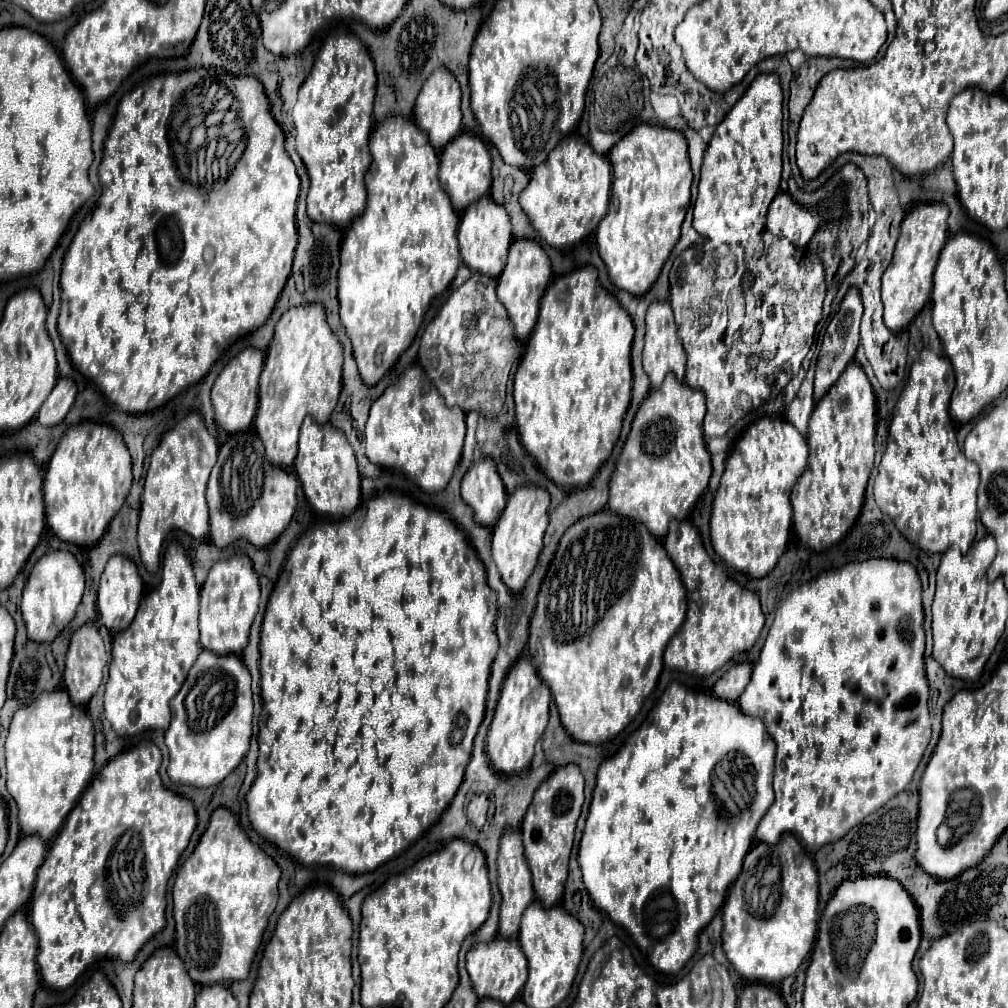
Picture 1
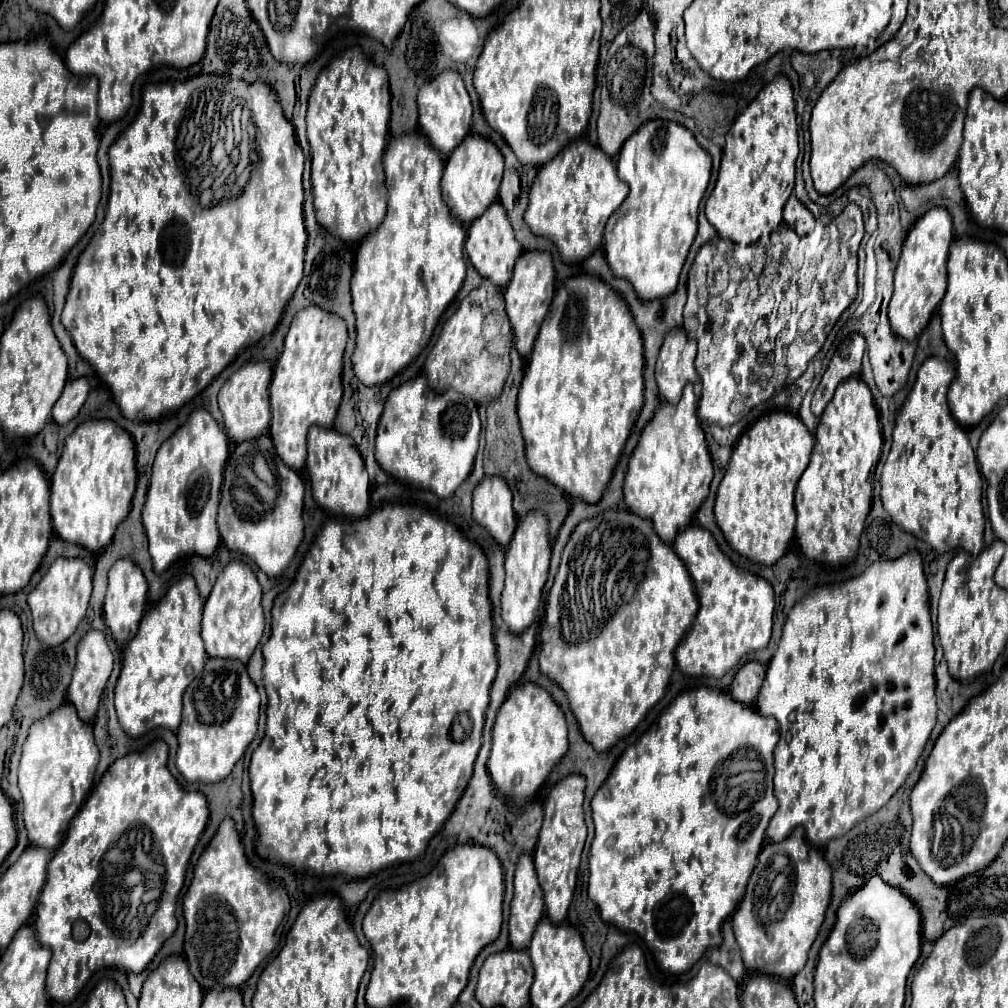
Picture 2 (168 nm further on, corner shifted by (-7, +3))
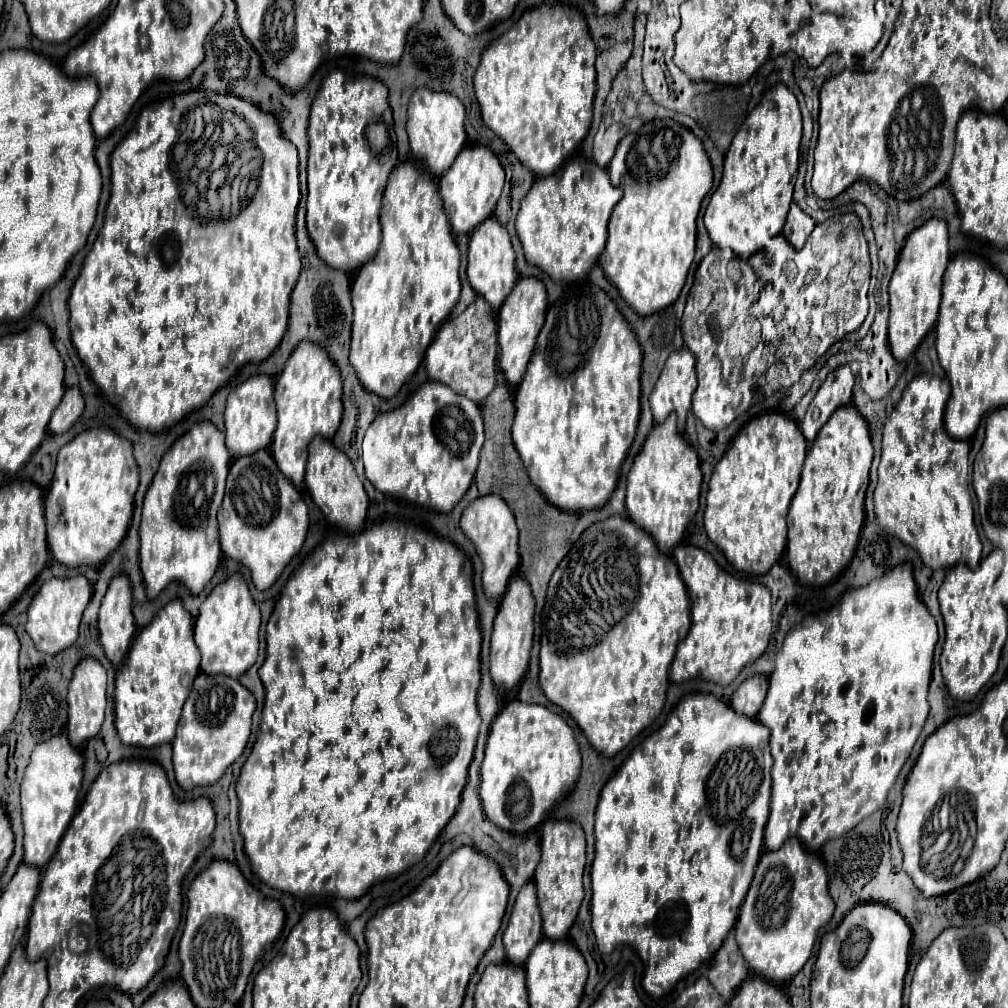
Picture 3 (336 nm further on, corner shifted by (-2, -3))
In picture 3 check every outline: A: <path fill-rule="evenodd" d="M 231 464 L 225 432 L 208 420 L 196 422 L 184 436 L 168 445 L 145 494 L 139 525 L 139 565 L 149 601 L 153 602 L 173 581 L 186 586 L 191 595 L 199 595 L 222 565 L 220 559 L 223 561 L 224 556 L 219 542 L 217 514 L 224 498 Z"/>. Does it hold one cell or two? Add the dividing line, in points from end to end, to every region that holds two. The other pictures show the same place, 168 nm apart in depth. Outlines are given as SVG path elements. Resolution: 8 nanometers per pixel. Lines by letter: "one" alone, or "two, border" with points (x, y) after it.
A: one

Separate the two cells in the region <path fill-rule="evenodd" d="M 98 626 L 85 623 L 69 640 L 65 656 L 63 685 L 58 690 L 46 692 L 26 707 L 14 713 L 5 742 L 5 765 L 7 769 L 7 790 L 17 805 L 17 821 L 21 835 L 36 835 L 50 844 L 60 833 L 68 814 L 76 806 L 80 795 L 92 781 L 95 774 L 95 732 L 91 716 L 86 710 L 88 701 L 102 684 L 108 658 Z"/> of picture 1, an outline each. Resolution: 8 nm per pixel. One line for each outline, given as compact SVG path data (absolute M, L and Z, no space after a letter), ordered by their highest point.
M85 623L72 634L69 640L70 644L65 656L66 668L63 672L62 686L65 687L68 697L72 699L73 704L76 704L76 706L86 708L88 701L96 694L102 684L108 658L103 639L98 631L96 624Z
M65 687L46 692L26 707L14 713L5 742L7 790L17 805L17 821L21 835L36 835L50 844L60 833L68 814L76 806L80 795L95 774L95 732L91 716L85 707L76 706Z

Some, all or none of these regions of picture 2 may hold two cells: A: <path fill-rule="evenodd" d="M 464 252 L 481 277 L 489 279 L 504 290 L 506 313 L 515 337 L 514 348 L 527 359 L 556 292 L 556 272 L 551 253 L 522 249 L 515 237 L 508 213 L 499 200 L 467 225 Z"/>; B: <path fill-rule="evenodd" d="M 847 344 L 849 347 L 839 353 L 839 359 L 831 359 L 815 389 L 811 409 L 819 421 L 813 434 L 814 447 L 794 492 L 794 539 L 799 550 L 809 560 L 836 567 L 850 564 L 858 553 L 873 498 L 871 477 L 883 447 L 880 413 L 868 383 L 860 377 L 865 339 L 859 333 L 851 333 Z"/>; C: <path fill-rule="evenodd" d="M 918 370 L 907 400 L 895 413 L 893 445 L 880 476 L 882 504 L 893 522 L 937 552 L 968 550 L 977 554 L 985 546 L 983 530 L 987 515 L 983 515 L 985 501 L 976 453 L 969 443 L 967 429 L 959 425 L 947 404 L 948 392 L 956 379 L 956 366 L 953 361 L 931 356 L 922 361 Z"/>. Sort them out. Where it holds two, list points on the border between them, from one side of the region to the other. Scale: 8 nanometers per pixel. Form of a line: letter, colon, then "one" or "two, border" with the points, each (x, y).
A: two, border (524, 251), (516, 259), (508, 283), (503, 289)
B: two, border (859, 376), (853, 375), (847, 378), (834, 390), (830, 401), (822, 410), (819, 418)
C: one

